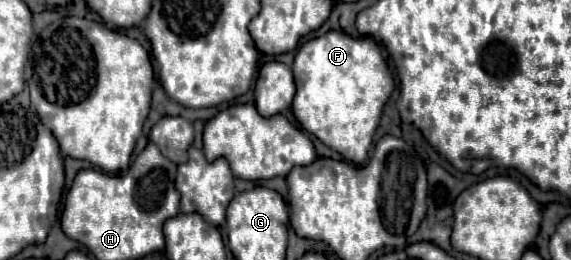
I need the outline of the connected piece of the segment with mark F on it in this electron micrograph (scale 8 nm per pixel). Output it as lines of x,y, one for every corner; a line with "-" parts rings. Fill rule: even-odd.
329,31
301,45
293,61
293,75
297,85
293,115
301,127
347,161
363,163
369,155
383,105
395,87
379,45
371,37
355,39
343,31

